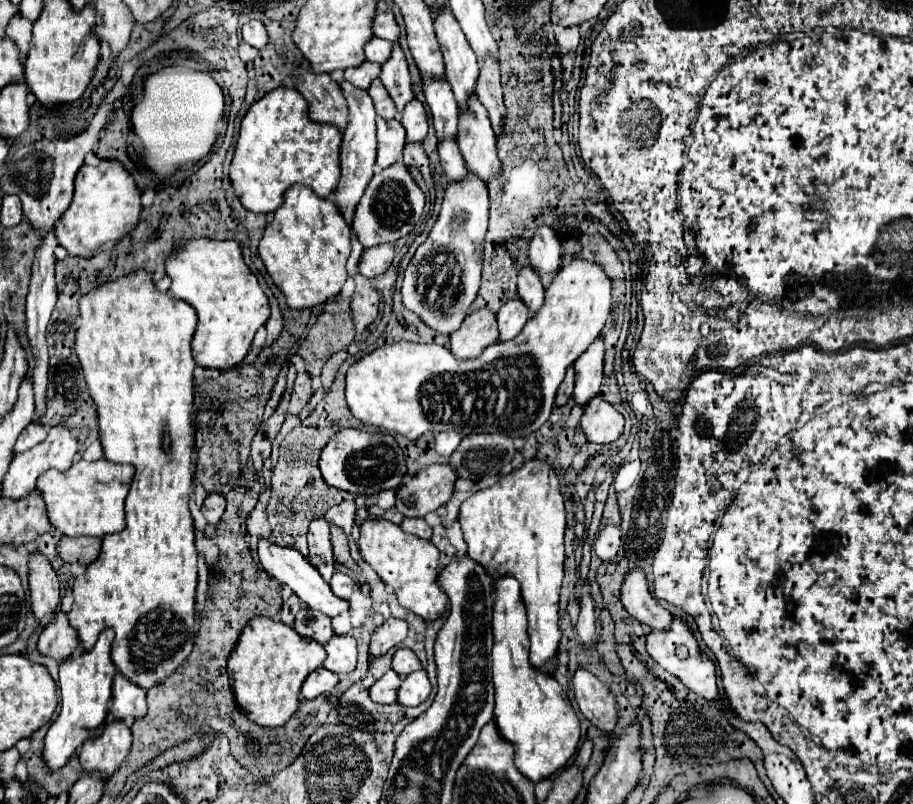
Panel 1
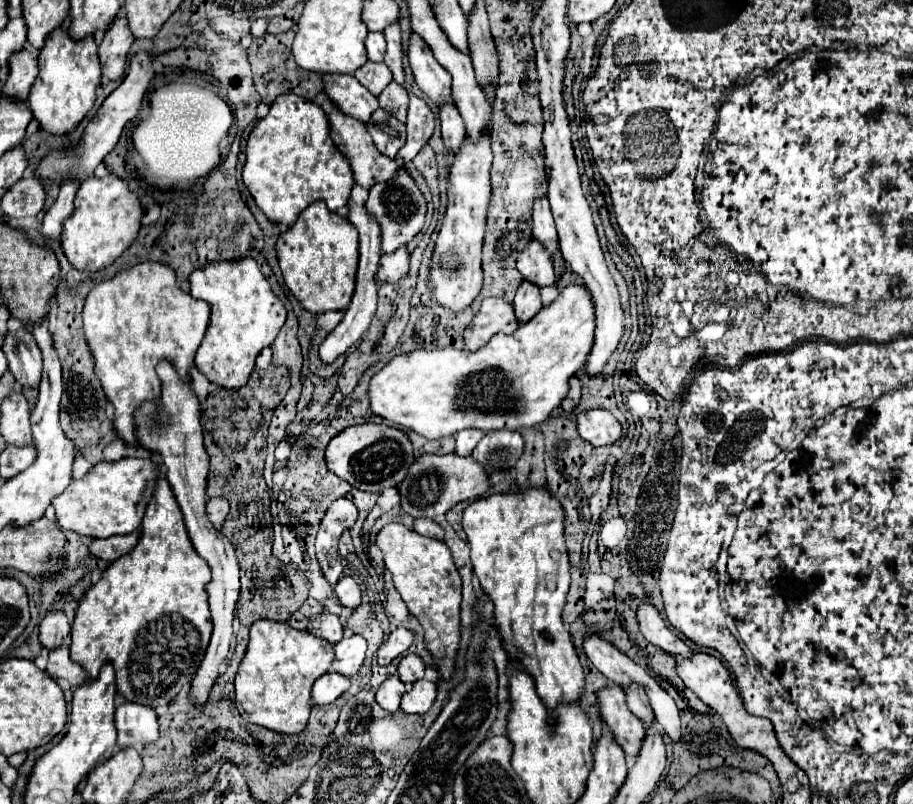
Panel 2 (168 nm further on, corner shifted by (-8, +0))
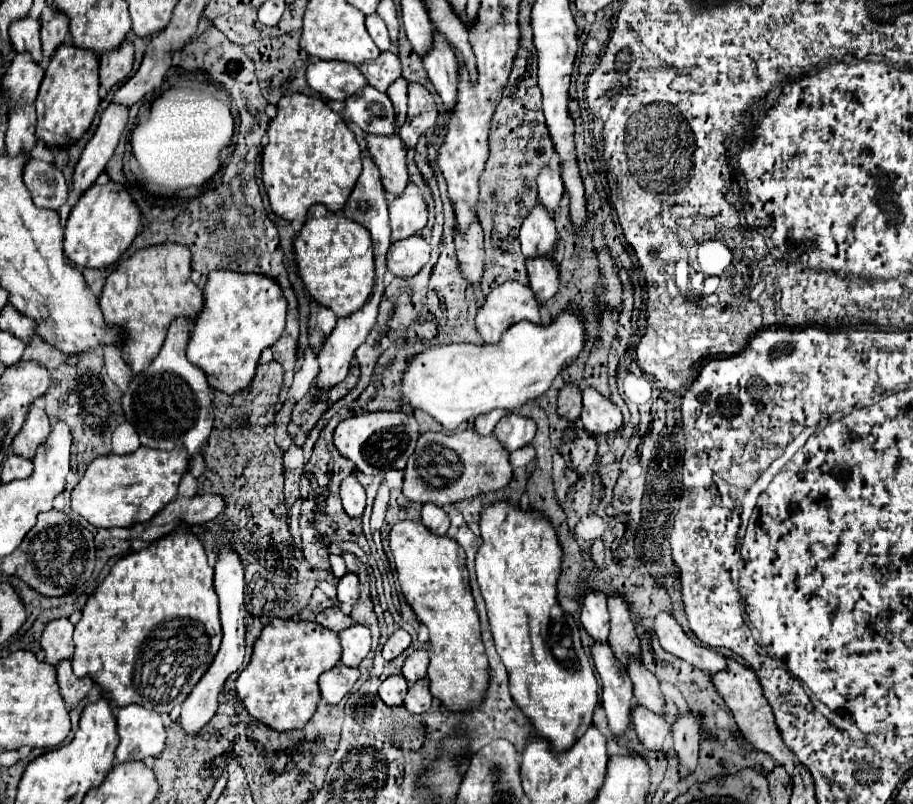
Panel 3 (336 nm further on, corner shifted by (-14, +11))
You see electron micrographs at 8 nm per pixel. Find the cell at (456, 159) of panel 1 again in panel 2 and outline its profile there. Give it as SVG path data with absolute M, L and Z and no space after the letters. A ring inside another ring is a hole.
M446 102L440 106L440 124L442 124L442 140L452 150L458 152L460 144L466 138L466 128L462 116L454 102Z

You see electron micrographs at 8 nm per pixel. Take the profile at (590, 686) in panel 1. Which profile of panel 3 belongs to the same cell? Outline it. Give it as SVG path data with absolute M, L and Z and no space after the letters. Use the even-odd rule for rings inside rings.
M636 705L632 709L632 727L640 743L650 751L660 751L666 735L670 733L670 723L656 713L650 713L646 707Z

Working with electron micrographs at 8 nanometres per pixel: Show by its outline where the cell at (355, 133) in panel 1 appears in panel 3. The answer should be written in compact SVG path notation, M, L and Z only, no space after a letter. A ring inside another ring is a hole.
M312 61L306 69L306 79L316 93L332 101L346 101L368 83L358 67L342 61Z

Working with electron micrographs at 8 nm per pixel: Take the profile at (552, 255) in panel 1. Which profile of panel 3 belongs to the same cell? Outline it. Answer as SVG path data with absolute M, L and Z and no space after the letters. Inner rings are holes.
M546 167L538 175L538 201L544 205L550 213L554 213L560 207L560 199L564 193L564 185L560 179L560 169L558 167Z

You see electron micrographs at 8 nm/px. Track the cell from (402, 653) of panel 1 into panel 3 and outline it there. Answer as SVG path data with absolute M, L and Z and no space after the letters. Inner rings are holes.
M416 649L412 655L406 657L402 675L406 677L408 683L414 683L414 681L426 677L426 667L428 667L428 653L424 649Z

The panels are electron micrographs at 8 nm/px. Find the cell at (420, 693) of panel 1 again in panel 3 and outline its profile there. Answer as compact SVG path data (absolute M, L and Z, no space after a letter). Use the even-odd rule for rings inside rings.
M424 677L410 685L406 699L404 699L404 707L410 713L424 713L424 711L432 709L432 701L434 701L434 697L430 693L430 679Z

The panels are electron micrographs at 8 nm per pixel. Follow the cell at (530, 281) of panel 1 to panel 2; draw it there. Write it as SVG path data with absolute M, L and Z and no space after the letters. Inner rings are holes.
M532 238L526 244L526 248L520 252L518 270L526 280L534 282L540 288L542 286L554 286L554 282L556 282L552 258L536 238Z

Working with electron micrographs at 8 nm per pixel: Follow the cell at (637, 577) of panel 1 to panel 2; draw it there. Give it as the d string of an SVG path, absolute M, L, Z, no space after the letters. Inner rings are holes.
M650 598L638 608L638 622L642 636L654 644L656 648L676 656L676 658L690 658L692 650L684 644L684 640L668 628L668 624L662 620L660 612L652 606Z

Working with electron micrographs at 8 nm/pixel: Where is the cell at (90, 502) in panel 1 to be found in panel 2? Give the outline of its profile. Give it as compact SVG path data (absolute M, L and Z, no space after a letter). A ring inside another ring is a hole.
M122 458L118 462L98 462L84 478L72 482L52 506L56 508L58 524L82 536L108 538L114 534L130 534L140 528L148 502L156 492L160 470L150 458Z

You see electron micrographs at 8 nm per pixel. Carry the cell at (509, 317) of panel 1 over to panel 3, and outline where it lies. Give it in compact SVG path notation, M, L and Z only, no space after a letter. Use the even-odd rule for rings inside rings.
M532 257L526 259L530 289L538 303L546 303L558 291L558 267L552 257Z

